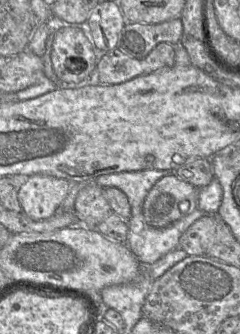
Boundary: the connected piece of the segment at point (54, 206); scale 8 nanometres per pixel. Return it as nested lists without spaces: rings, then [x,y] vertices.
[[[36,174],[18,182],[18,200],[30,219],[41,221],[60,211],[70,188],[68,180]]]

